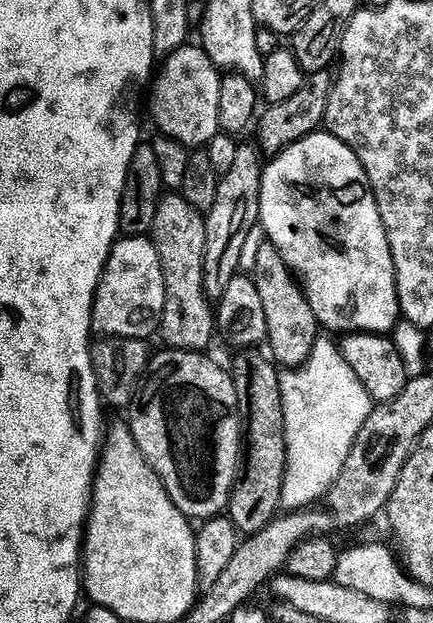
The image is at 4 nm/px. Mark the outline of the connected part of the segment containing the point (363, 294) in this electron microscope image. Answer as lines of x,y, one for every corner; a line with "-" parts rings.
391,246
375,248
331,248
331,300
311,302
313,316
324,331
345,334
392,333
398,322
399,296

